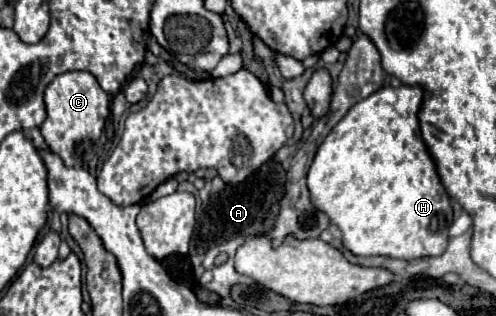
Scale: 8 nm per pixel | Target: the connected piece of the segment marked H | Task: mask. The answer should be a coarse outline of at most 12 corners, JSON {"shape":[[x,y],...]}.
{"shape":[[422,85],[382,87],[328,133],[316,209],[354,255],[442,255],[450,197]]}

